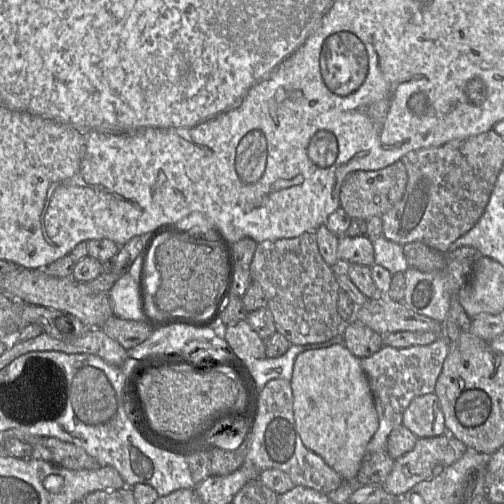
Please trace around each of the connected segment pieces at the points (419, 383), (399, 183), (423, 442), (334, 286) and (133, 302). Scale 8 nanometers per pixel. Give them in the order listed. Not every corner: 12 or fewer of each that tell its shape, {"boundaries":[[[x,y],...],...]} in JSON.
{"boundaries":[[[449,344],[384,345],[360,360],[379,420],[367,454],[418,396],[434,393]],[[402,161],[348,174],[340,207],[368,221],[398,204],[408,181]],[[448,433],[418,438],[394,460],[382,487],[402,495],[433,479],[467,446]],[[315,231],[258,243],[249,265],[291,345],[342,333]],[[126,273],[110,289],[114,316],[141,321],[133,273]]]}

